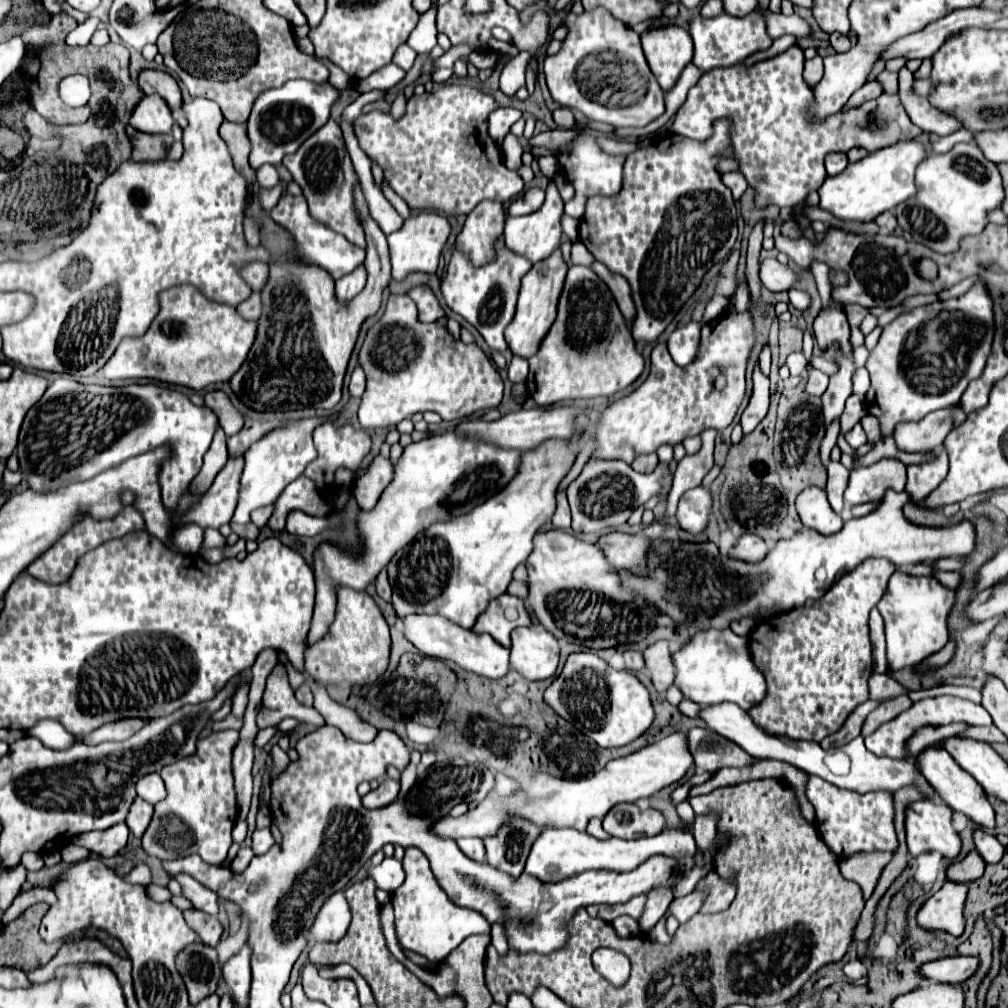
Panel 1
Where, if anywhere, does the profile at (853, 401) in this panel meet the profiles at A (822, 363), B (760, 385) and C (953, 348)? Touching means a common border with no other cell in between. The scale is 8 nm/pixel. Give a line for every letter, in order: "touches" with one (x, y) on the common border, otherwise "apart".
A: apart
B: apart
C: touches (865, 405)

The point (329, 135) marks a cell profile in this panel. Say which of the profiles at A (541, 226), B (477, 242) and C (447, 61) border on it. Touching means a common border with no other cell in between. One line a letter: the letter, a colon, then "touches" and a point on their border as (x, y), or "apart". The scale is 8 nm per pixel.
A: apart
B: apart
C: apart

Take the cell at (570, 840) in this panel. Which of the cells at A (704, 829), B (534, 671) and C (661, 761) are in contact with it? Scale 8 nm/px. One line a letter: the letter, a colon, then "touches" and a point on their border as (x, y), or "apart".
A: touches (693, 839)
B: apart
C: touches (566, 826)

